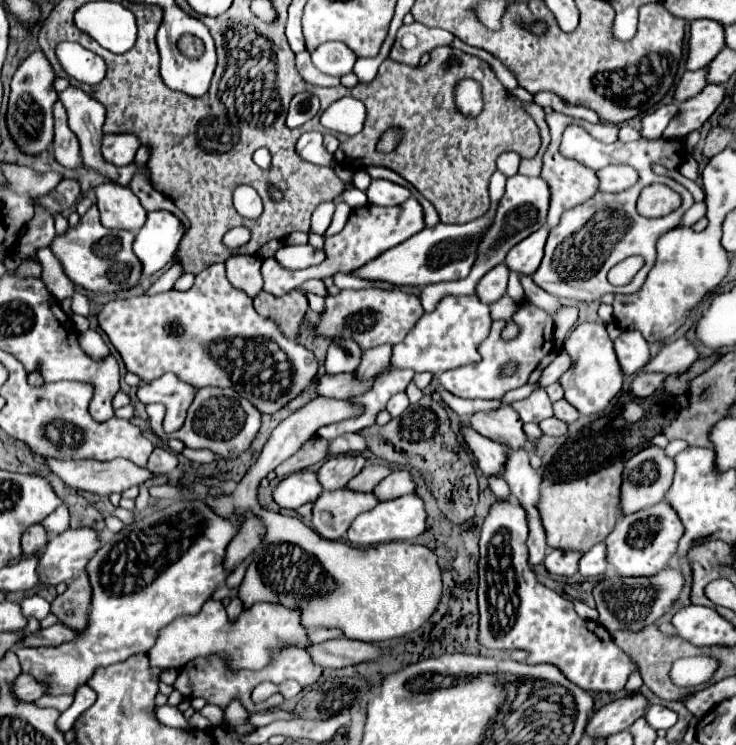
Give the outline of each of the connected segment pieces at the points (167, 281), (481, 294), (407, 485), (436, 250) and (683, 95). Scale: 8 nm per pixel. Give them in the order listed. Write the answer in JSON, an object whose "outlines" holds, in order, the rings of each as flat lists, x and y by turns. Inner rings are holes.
{"outlines":[[[174,263,148,291,146,291,146,295,156,295,156,293,162,293,162,291,168,291,168,289,172,289,174,287,174,283,180,279,184,275,184,269,182,269,182,265,178,263]],[[496,265,488,275,484,275,476,287,476,295,482,303,492,305,500,297,506,295,506,285,508,285,508,267,506,265]],[[396,469,392,471,386,479,382,479,374,493,380,501,390,501,390,499,396,499,396,497,402,497,402,495,408,495,408,493,414,493,416,491,416,483,410,475,408,469]],[[496,171,492,175,490,187,488,187,490,211,484,213,480,219,474,219,464,225,438,223,436,227,424,227,414,237,406,239,404,243,388,249,378,259,360,267,354,275,362,277,362,279,378,279,378,281,394,283,394,285,412,285,412,287,426,287,432,283,464,279,476,261,478,245,480,245,484,231,488,231,488,227,494,223,494,213,496,213,496,207,500,201,500,191,504,191,504,185,506,185,506,177,500,171]],[[700,69,700,71,686,71,676,87,676,101,686,101,694,95,698,95,706,85,706,73,708,69]]]}

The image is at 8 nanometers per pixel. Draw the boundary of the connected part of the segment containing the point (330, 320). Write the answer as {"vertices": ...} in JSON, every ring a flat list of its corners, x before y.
{"vertices":[[366,289,366,291,342,291,338,295,326,297,326,307,318,315,306,315,308,325,316,337,334,339,334,333,342,339,356,339,362,351,378,345,396,345,412,327,416,319,424,315,420,299,414,295,406,295,402,291,382,291,382,289]]}

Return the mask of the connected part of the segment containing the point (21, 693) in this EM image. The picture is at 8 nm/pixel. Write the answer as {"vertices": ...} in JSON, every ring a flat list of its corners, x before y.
{"vertices":[[22,673,22,675,16,679,16,683,14,683,14,695,16,695,18,699,22,699,22,701,30,701,30,703,32,703,32,701,44,697,46,691,48,691,48,687,44,687,44,683,32,679,32,675,24,675,24,673]]}

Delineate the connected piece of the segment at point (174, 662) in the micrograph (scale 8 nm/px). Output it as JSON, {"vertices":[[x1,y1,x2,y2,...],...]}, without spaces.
{"vertices":[[206,601,196,615,180,617,170,627,160,631,156,645,148,651,150,665,158,669,174,667,190,663,196,657,220,655,230,671,260,671,272,663,272,653,284,647,300,647,308,649,312,641,308,639,308,631,300,621,300,611,290,609,282,603,254,603,250,609,244,609,236,619,230,619,222,601]]}

